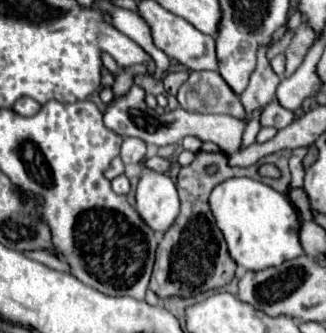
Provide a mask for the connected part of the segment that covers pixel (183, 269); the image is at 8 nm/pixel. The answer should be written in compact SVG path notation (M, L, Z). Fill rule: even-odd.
M282 149L278 153L266 155L262 161L258 161L252 167L234 169L234 167L226 165L226 155L224 153L198 151L196 159L188 167L180 167L178 181L176 181L178 195L180 195L180 213L178 213L176 221L172 223L172 227L164 233L162 241L158 243L156 263L154 263L154 271L152 271L152 277L150 277L150 289L158 295L158 299L192 297L192 295L198 295L198 293L204 293L204 291L210 291L210 289L224 287L234 279L236 263L228 255L224 237L218 231L218 227L214 225L214 217L212 217L210 209L206 205L208 195L210 195L214 185L218 185L218 183L222 183L230 177L258 177L262 183L270 185L278 193L286 193L286 187L290 183L290 173L288 173L290 153L292 151ZM266 163L272 163L280 169L278 179L268 179L268 177L262 177L258 173L258 169ZM210 165L216 167L216 173L208 173Z

